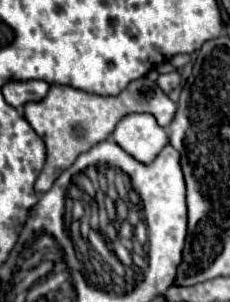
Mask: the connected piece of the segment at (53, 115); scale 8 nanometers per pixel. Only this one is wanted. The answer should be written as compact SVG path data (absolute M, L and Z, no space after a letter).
M147 76L131 82L117 96L99 96L71 86L53 84L49 94L41 102L25 104L27 122L47 146L47 162L35 182L35 190L39 194L47 192L53 186L55 178L59 178L59 172L67 170L67 166L71 166L81 152L87 152L91 146L107 140L113 134L117 122L127 114L135 114L135 112L153 114L157 118L157 124L165 128L173 120L175 110L177 110L175 102L157 86L157 82L149 80Z

